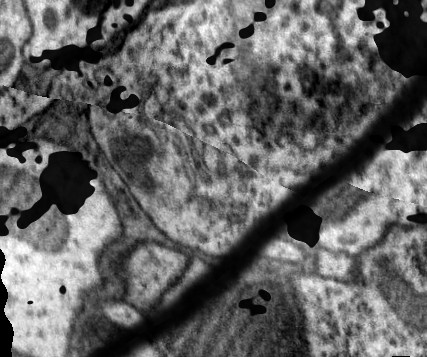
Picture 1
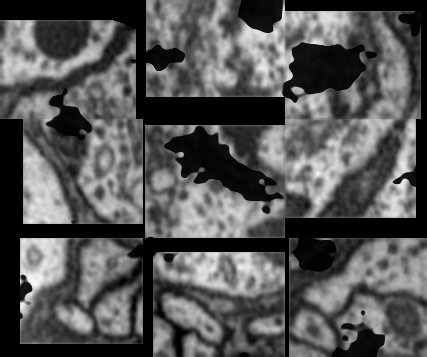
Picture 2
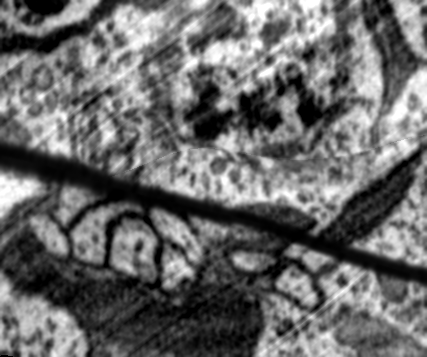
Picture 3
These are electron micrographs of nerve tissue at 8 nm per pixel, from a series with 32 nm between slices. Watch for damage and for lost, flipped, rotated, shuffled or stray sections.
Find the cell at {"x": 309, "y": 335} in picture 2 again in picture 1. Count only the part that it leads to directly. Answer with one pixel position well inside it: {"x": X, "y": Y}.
{"x": 339, "y": 266}

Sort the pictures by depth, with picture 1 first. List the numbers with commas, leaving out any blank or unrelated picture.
1, 3, 2

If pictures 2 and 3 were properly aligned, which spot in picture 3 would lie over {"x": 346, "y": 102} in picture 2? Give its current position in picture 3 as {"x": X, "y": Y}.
{"x": 318, "y": 105}

